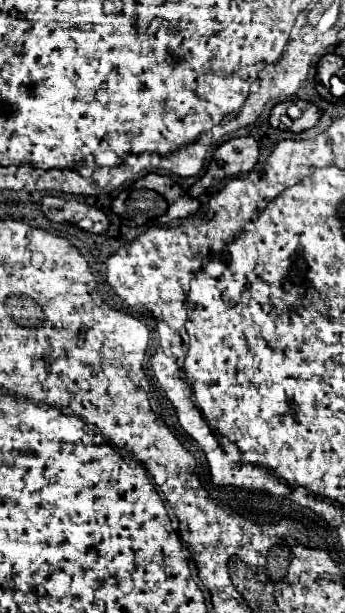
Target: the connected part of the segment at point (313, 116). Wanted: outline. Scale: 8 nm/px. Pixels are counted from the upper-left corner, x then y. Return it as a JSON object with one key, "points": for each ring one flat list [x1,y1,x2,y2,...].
{"points":[[295,101,295,105,301,109,301,117,291,121,289,131,301,133,301,131,313,127,319,121,319,111,317,111,317,107,313,103,309,103,309,101]]}

